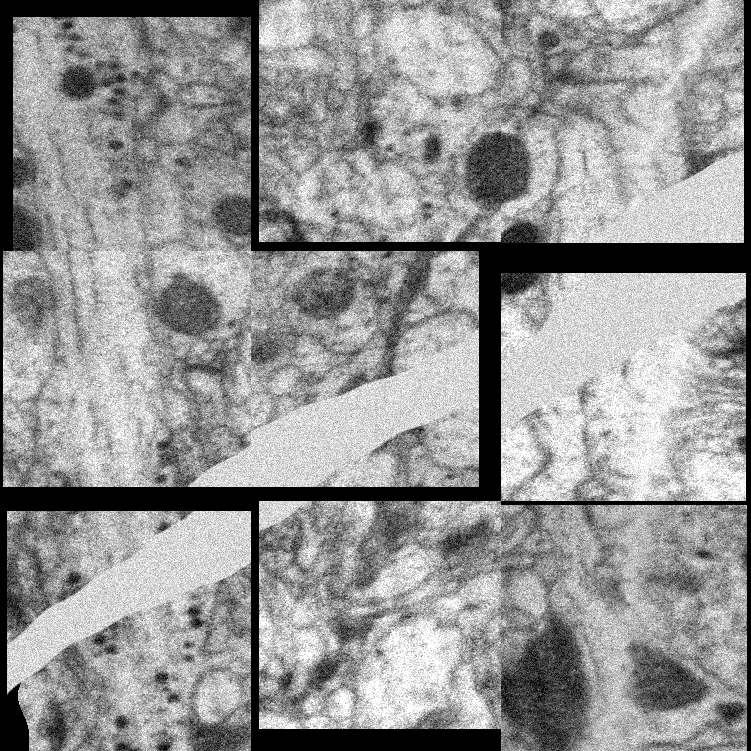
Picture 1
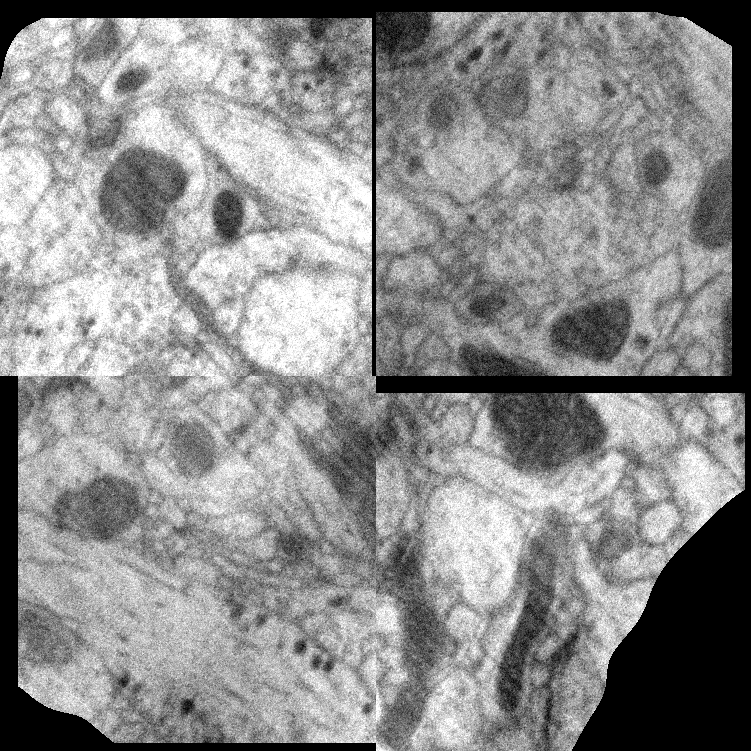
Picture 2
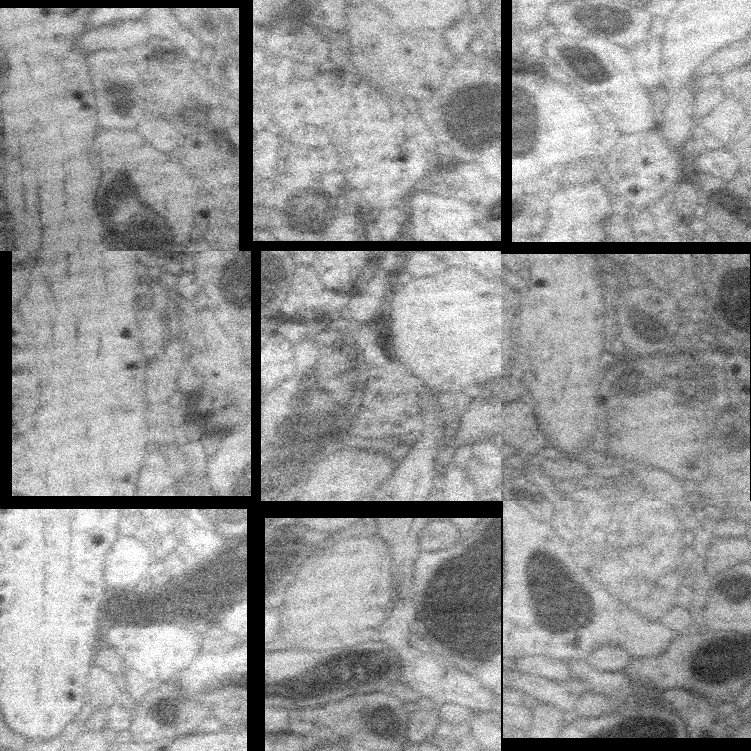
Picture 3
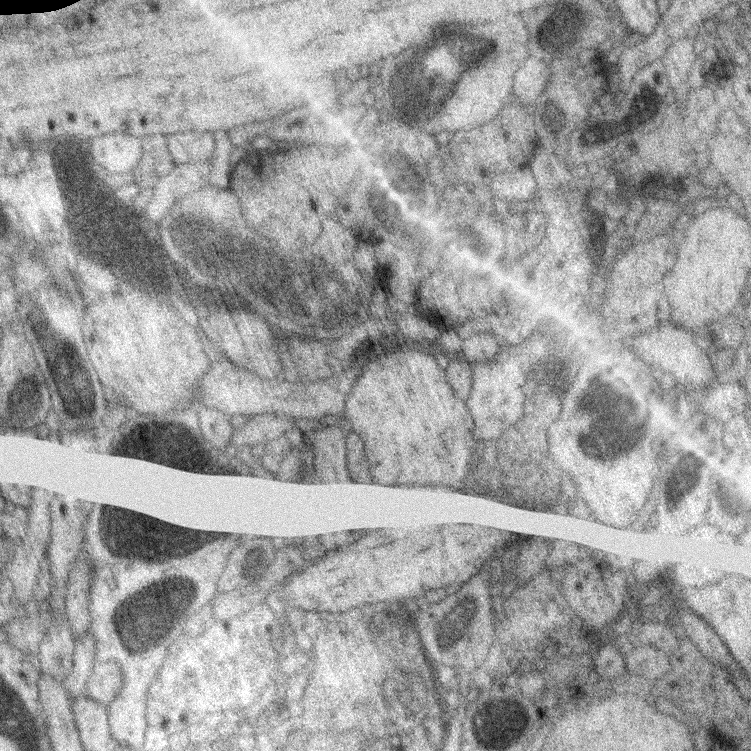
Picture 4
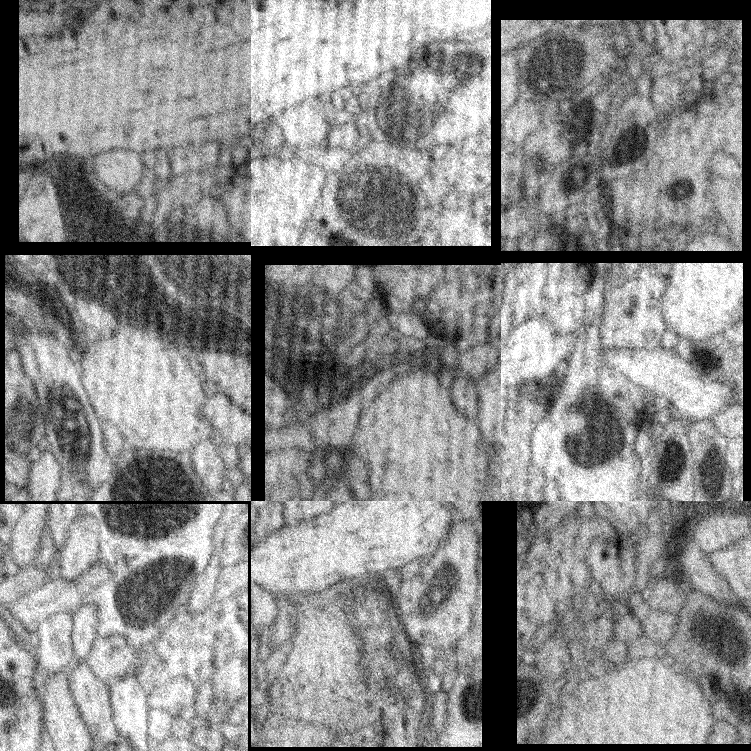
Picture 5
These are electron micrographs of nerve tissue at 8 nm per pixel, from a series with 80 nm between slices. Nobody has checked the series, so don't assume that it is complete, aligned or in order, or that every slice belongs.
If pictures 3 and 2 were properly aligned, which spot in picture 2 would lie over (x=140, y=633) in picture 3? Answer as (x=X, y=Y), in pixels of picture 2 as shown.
(x=432, y=716)

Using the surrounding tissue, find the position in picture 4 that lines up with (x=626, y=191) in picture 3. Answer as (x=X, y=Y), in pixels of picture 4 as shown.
(x=565, y=577)

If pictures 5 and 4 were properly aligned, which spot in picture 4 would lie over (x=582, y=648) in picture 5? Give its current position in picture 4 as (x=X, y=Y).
(x=564, y=679)

